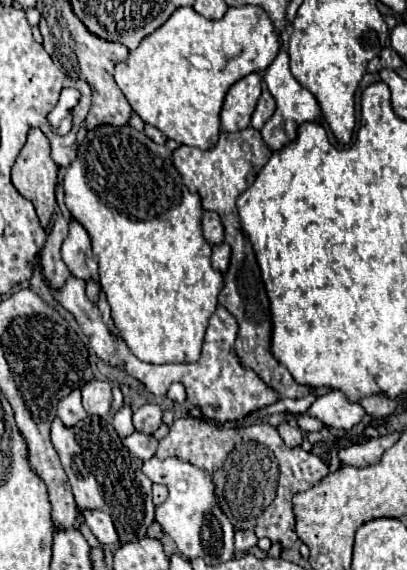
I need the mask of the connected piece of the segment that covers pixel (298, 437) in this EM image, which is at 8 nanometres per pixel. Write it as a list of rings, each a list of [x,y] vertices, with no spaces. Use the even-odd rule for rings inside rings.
[[[284,421],[284,423],[278,425],[278,433],[284,439],[284,443],[292,445],[292,447],[298,447],[302,443],[302,439],[304,439],[302,431],[298,427],[292,427],[288,421]]]

